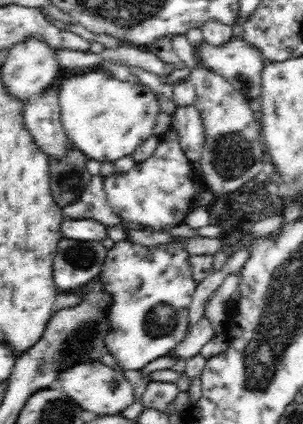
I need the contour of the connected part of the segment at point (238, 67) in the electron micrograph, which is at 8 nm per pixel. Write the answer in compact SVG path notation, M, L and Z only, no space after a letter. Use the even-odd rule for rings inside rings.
M231 35L231 39L221 44L209 43L204 39L202 46L194 50L201 67L224 77L235 90L250 101L259 98L259 71L267 61L251 44Z

